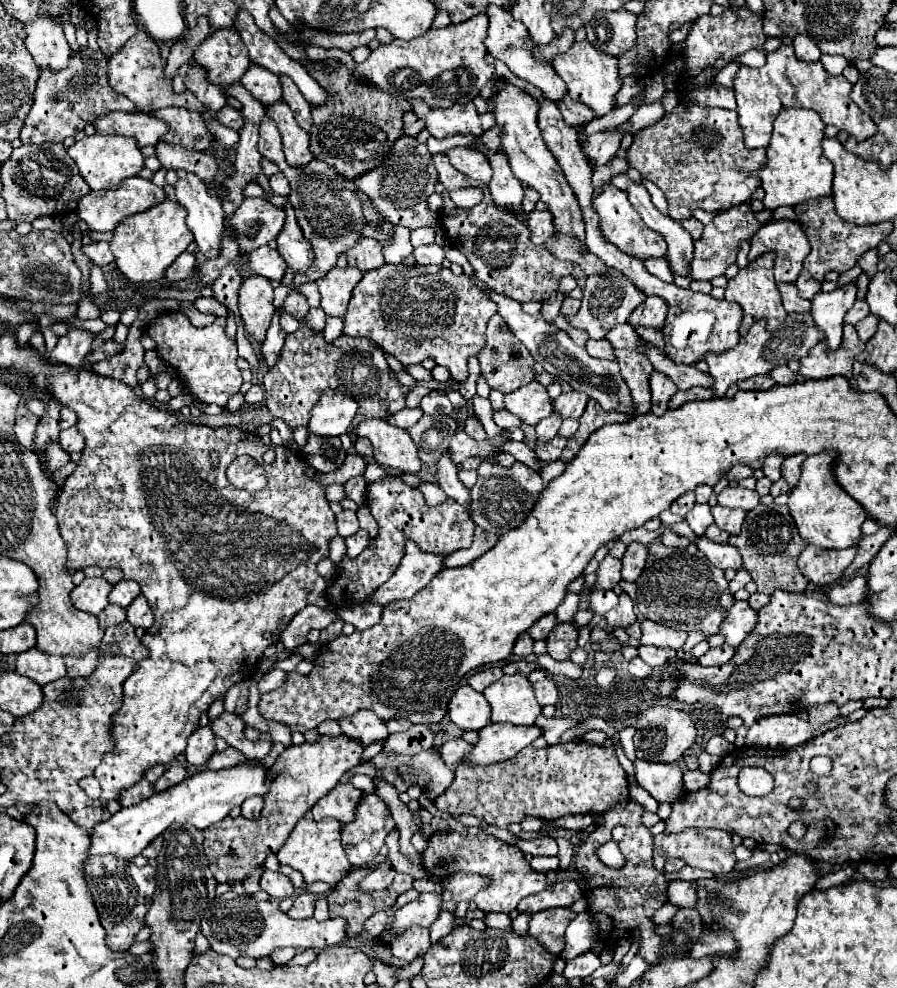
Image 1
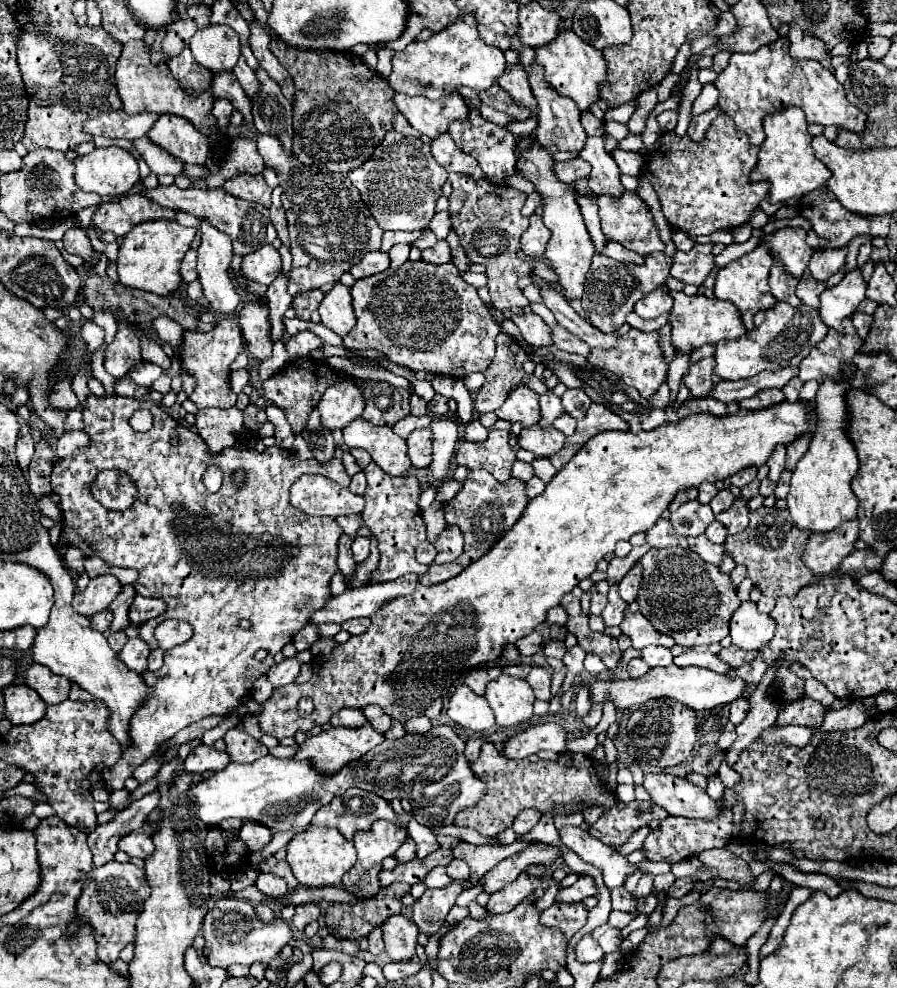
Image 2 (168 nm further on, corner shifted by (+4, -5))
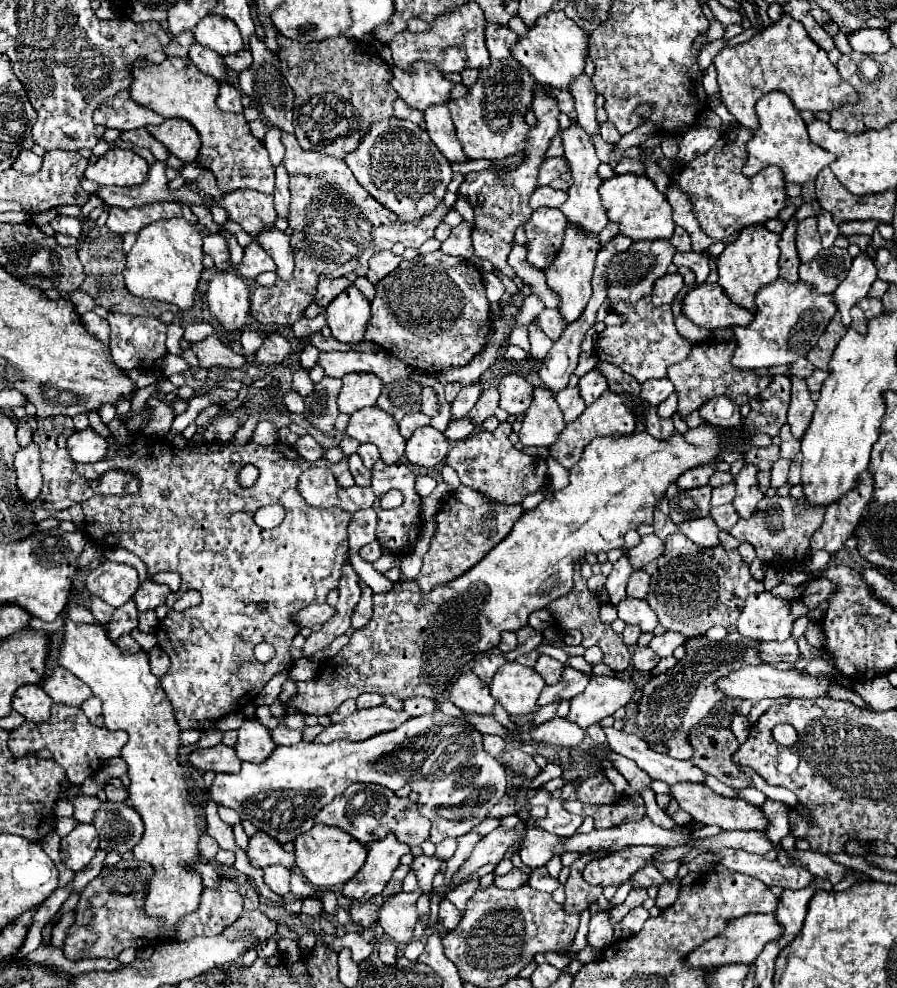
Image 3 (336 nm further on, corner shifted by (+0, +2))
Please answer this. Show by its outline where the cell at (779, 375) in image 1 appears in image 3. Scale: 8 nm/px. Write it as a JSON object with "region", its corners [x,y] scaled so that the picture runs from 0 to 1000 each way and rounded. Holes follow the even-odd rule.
{"region":[[[909,376],[902,384],[900,384],[900,392],[902,392],[902,396],[904,398],[911,398],[913,394],[915,394],[915,390],[918,390],[918,386],[922,384],[922,376]]]}

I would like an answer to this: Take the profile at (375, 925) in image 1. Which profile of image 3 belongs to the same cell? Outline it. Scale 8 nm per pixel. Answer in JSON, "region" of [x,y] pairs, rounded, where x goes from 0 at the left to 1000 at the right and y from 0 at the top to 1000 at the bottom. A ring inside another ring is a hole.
{"region":[[[427,950],[423,954],[423,973],[427,973],[429,977],[438,977],[443,973],[443,959],[438,952]]]}

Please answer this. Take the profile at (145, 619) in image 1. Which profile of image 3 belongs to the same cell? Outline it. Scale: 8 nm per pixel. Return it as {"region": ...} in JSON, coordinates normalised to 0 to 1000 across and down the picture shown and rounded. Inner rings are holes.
{"region":[[[164,586],[155,592],[148,606],[151,606],[151,612],[155,618],[164,618],[164,616],[175,616],[177,612],[182,612],[188,600],[191,600],[191,596],[186,592]]]}

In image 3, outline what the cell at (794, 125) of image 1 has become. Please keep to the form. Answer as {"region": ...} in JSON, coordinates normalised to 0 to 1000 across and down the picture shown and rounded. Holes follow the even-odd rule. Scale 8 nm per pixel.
{"region":[[[860,92],[851,96],[842,106],[842,114],[846,120],[846,131],[839,135],[837,143],[833,143],[833,165],[828,169],[828,175],[833,179],[839,179],[855,167],[866,167],[873,171],[875,183],[900,185],[909,183],[911,175],[931,163],[929,155],[915,151],[902,141],[897,122],[893,120],[891,112],[884,108],[882,100],[875,94]]]}

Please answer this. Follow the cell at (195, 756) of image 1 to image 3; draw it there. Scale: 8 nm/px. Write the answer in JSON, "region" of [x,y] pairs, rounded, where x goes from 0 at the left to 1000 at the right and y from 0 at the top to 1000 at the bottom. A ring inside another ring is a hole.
{"region":[[[249,752],[235,756],[235,758],[224,758],[211,764],[213,774],[220,780],[240,780],[240,782],[266,782],[269,770],[262,764],[260,756],[253,756]]]}

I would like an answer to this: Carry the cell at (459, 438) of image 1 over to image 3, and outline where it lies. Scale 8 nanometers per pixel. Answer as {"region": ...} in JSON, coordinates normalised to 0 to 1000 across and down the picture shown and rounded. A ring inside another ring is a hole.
{"region":[[[532,436],[523,440],[518,446],[505,448],[501,461],[496,463],[496,469],[505,473],[514,485],[516,491],[527,493],[541,501],[547,501],[556,509],[563,511],[574,511],[581,509],[590,499],[596,499],[605,493],[612,491],[610,487],[610,465],[603,465],[603,475],[601,475],[601,465],[590,463],[581,454],[576,454],[565,440],[559,436]]]}

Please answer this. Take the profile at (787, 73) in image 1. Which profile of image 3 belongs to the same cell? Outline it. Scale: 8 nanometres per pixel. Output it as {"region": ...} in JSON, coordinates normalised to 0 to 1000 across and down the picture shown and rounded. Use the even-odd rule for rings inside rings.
{"region":[[[877,13],[851,31],[842,33],[835,41],[819,48],[806,48],[797,56],[795,66],[799,70],[799,82],[808,108],[819,116],[824,127],[837,133],[844,133],[846,127],[842,118],[844,100],[862,90],[877,94],[889,110],[900,110],[906,114],[926,112],[940,104],[955,102],[953,90],[935,78],[933,68],[926,66],[922,54],[909,46],[909,41],[900,37],[895,25]]]}

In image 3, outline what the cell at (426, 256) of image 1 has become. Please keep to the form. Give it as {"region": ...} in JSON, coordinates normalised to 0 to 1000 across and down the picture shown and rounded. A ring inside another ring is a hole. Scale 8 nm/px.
{"region":[[[516,224],[514,228],[505,230],[501,242],[492,248],[492,254],[498,256],[498,258],[509,258],[509,260],[516,260],[521,264],[525,264],[527,268],[534,268],[538,270],[541,268],[541,274],[545,274],[550,268],[543,266],[541,262],[532,260],[530,254],[527,254],[527,248],[525,248],[525,236],[527,236],[527,226],[521,226]]]}

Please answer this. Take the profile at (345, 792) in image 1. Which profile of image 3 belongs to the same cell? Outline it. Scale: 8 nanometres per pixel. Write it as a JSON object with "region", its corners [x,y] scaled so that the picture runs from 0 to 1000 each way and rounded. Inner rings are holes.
{"region":[[[394,793],[391,797],[387,797],[387,801],[382,805],[376,805],[367,815],[362,815],[353,823],[351,833],[378,837],[378,839],[387,841],[389,845],[394,845],[405,855],[420,851],[420,849],[429,847],[431,843],[440,843],[440,847],[447,853],[465,857],[478,847],[478,839],[480,839],[478,829],[474,829],[467,823],[465,813],[458,813],[454,807],[445,809],[438,801],[434,801],[425,795],[409,795],[409,793]]]}

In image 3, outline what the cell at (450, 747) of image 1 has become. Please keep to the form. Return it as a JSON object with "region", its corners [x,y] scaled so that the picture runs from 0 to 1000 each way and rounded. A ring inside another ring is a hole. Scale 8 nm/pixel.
{"region":[[[541,744],[538,746],[538,758],[545,762],[545,764],[554,764],[554,762],[559,762],[561,758],[563,758],[563,750],[559,748],[559,746],[554,746],[554,744]]]}

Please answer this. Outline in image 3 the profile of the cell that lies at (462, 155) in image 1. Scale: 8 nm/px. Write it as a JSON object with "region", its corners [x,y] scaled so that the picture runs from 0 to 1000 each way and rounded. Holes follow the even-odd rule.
{"region":[[[483,106],[483,108],[474,110],[474,124],[476,124],[476,135],[478,135],[480,143],[489,149],[489,153],[503,165],[521,163],[521,159],[516,157],[514,145],[509,143],[507,129],[501,118],[501,110],[496,106]]]}

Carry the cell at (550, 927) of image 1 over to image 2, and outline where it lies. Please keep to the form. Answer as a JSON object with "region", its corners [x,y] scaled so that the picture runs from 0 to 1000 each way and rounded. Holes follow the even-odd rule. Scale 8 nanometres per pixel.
{"region":[[[648,913],[619,915],[608,923],[603,923],[603,937],[625,941],[632,947],[632,951],[637,951],[641,943],[652,937],[652,933],[654,933],[654,921]]]}

